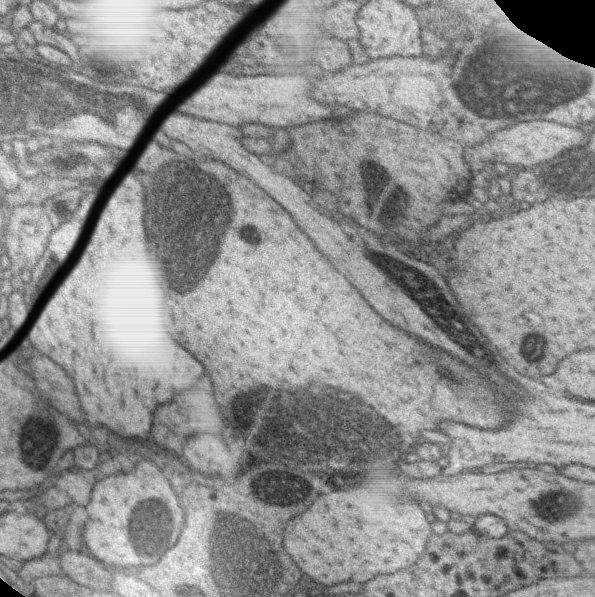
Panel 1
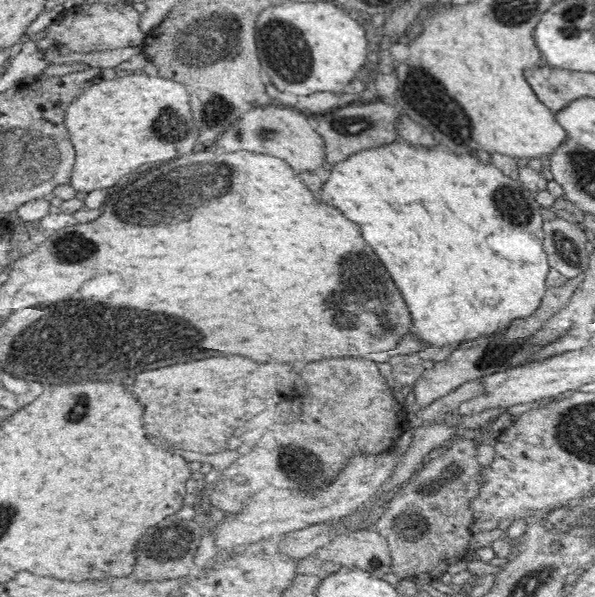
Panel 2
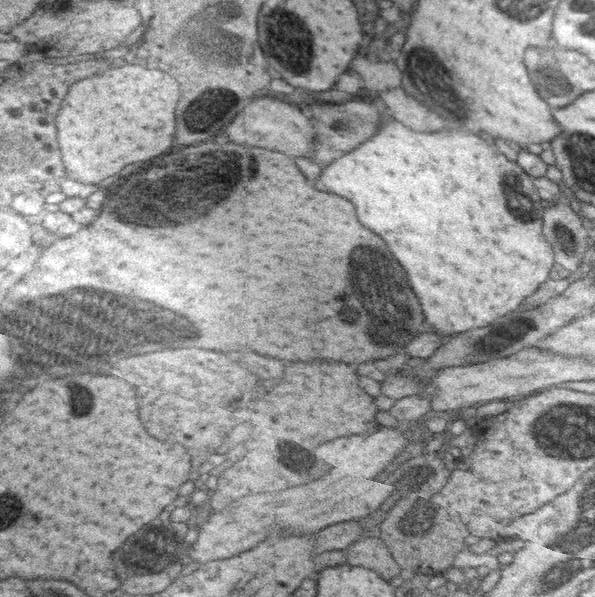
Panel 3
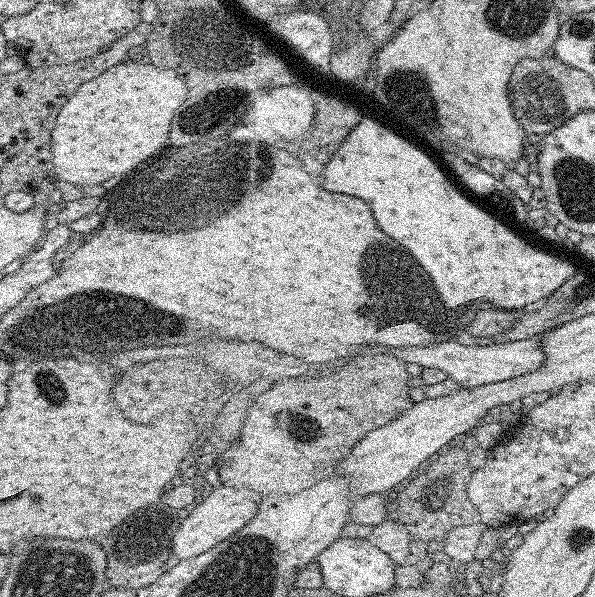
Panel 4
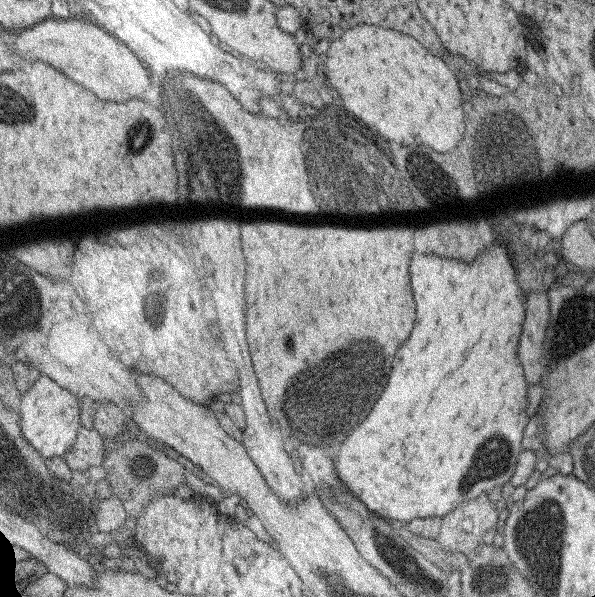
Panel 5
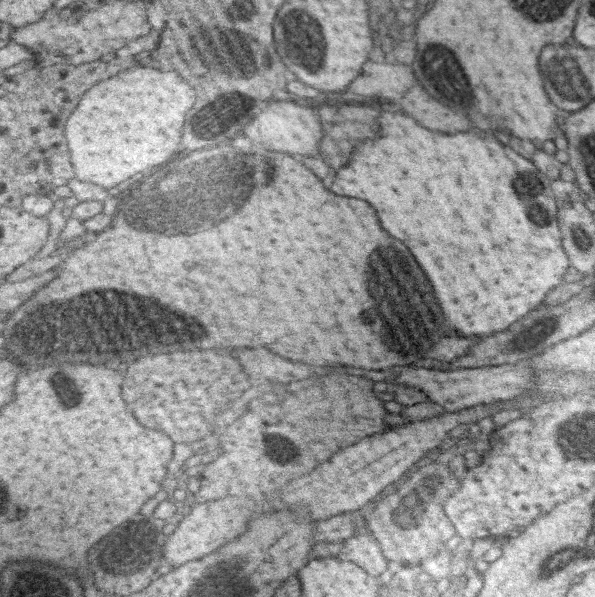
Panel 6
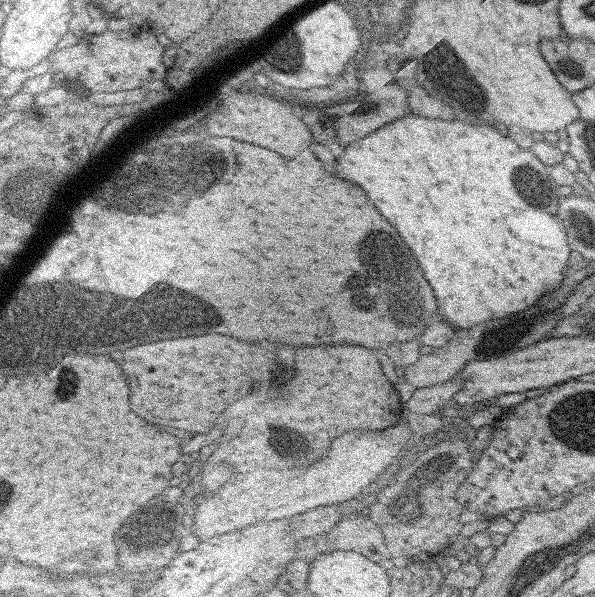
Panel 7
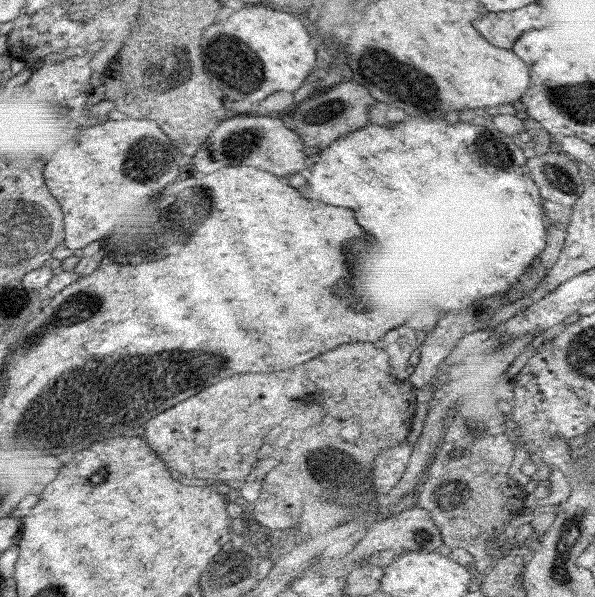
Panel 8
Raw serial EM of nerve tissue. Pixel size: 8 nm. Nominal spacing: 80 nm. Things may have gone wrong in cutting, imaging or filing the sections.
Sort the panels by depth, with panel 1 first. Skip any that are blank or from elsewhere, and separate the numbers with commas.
1, 5, 4, 6, 3, 7, 2, 8

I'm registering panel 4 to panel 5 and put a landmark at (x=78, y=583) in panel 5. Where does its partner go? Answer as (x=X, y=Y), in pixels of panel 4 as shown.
(x=510, y=596)

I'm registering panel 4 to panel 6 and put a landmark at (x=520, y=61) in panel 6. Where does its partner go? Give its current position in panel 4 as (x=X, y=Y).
(x=491, y=86)

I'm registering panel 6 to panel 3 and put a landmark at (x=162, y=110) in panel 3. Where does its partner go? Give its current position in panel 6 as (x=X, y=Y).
(x=177, y=114)

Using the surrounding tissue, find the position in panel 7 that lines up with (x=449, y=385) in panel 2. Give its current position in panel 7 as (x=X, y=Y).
(x=442, y=371)

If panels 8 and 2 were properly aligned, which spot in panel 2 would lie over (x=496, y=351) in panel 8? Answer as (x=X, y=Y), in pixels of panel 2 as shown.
(x=490, y=401)

